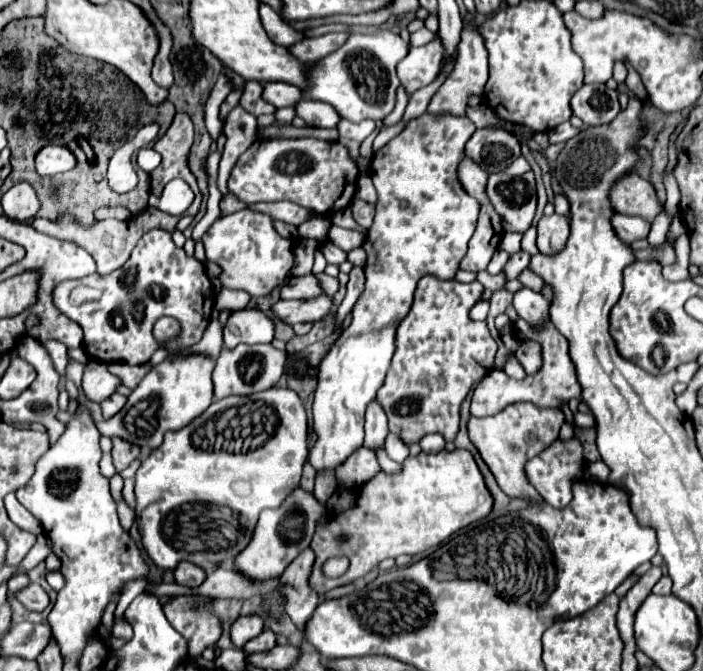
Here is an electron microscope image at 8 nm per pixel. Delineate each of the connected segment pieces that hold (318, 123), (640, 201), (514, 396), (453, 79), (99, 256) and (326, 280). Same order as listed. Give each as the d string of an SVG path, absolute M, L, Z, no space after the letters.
M302 98L302 102L296 104L296 116L314 128L336 128L340 122L338 112L330 104L312 98Z
M634 170L622 178L618 178L608 194L614 210L620 214L634 214L642 218L654 220L654 216L660 212L662 204L658 202L654 188L648 180L640 178Z
M516 320L514 332L520 340L532 340L534 338L536 342L542 342L542 356L544 356L542 368L536 374L526 376L524 380L512 380L502 370L490 370L484 376L484 380L474 388L470 414L476 418L494 416L500 410L504 410L510 402L518 402L518 400L530 400L530 402L538 402L538 406L558 406L558 408L560 408L562 398L570 400L576 396L580 400L580 386L576 382L576 371L569 355L568 342L562 334L558 334L554 324L548 320L544 330L534 332L534 330L530 330L530 326L524 320Z
M470 24L462 30L462 42L458 46L458 56L454 60L454 68L428 104L428 114L432 114L432 116L444 116L444 114L466 116L468 98L474 96L474 94L484 96L484 84L486 84L486 78L488 78L486 48L482 48L482 38L478 38L478 34L474 34L474 26L476 24Z
M146 208L142 214L138 214L136 218L128 220L128 222L120 222L120 220L102 220L90 228L82 228L78 224L72 222L72 218L62 218L60 222L50 222L50 220L44 220L44 218L36 218L34 224L38 224L38 232L46 234L46 236L52 236L52 238L60 238L60 240L70 240L78 246L82 246L96 262L98 266L98 274L110 274L118 268L124 266L124 262L130 258L130 252L134 250L136 242L150 230L154 228L160 228L166 230L166 232L174 232L176 230L176 224L178 224L180 216L170 216L170 214L164 214L156 208Z
M320 274L318 276L318 280L322 282L322 288L324 288L324 292L326 294L336 294L338 292L338 288L340 288L340 282L338 282L338 278L332 278L332 276L328 276L328 274Z

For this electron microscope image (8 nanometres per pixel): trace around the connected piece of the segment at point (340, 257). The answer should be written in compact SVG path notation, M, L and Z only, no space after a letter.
M322 242L320 244L320 252L324 254L324 258L326 258L328 264L336 264L338 266L338 264L342 264L346 260L346 252L340 250L338 246L330 244L330 242Z

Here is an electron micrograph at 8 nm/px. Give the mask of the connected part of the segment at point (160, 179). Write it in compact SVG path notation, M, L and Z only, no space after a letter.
M176 114L172 126L166 130L164 138L160 138L154 144L154 150L162 156L162 164L150 172L150 192L154 196L162 194L162 188L174 180L174 178L182 178L188 182L188 186L194 190L196 194L196 210L192 210L192 214L198 212L200 202L202 202L202 194L196 186L196 178L194 174L188 170L188 162L186 156L190 152L190 148L194 142L194 125L188 114Z

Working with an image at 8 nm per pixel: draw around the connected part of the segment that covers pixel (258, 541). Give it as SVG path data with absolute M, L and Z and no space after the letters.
M300 486L298 490L294 490L294 494L290 498L286 498L284 506L280 506L278 510L264 510L260 514L258 526L254 530L254 538L250 542L250 546L246 546L246 550L242 554L238 554L238 558L234 560L234 568L244 574L248 580L254 582L266 582L266 580L274 580L280 578L282 572L286 570L286 566L302 552L310 546L314 528L316 528L316 520L320 516L324 516L326 506L320 504L314 494L304 492Z

